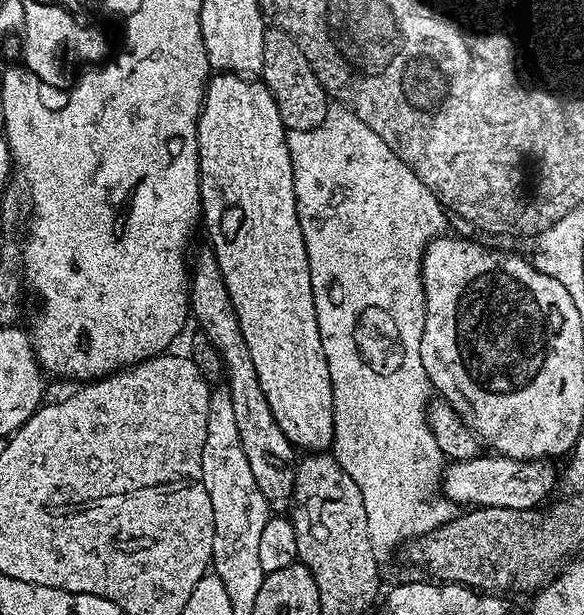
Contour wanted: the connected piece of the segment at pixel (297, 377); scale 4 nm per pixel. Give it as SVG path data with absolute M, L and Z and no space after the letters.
M221 72L214 75L205 90L205 104L201 108L201 117L197 123L197 145L199 146L199 174L201 175L201 211L204 227L209 227L210 241L208 240L208 243L219 262L223 282L227 286L229 297L235 306L235 314L239 318L239 326L243 330L243 342L247 342L247 350L251 350L251 362L255 362L255 374L259 374L259 386L263 386L263 394L267 394L267 406L271 406L271 414L275 414L275 422L279 422L279 430L283 430L283 434L287 434L294 449L306 448L304 451L309 454L324 453L333 443L331 370L327 370L323 342L319 338L319 322L315 314L311 270L307 262L307 246L303 242L303 230L299 226L299 214L297 213L293 167L287 146L287 129L279 114L279 106L275 106L275 98L271 98L265 83L260 79L246 78L244 75L232 72Z

